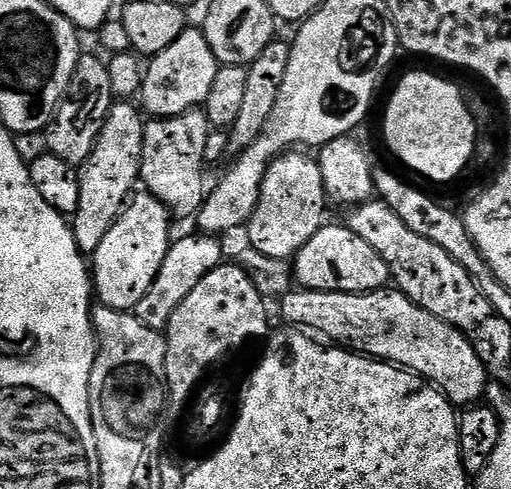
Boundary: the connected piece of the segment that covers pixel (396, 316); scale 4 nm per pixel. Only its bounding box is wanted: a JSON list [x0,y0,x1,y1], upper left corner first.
[280,288,488,407]

